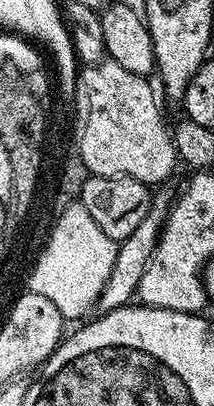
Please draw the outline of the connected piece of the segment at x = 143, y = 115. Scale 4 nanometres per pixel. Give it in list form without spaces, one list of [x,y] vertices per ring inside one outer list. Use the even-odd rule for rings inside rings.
[[[108,58],[99,64],[82,67],[75,79],[77,86],[77,138],[75,145],[81,151],[82,162],[89,174],[95,176],[130,176],[139,182],[156,186],[161,184],[179,164],[177,148],[171,128],[161,121],[161,108],[150,81],[139,74],[131,74]]]

